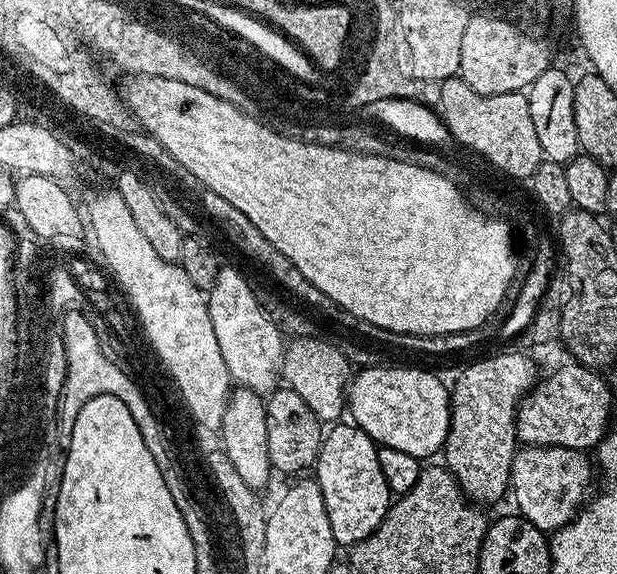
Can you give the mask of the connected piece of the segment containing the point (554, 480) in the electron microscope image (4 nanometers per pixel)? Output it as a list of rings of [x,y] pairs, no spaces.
[[[537,444],[517,447],[510,481],[510,496],[516,499],[515,511],[545,534],[557,532],[575,518],[589,499],[593,491],[592,472],[594,476],[589,453],[579,448],[547,448]]]

